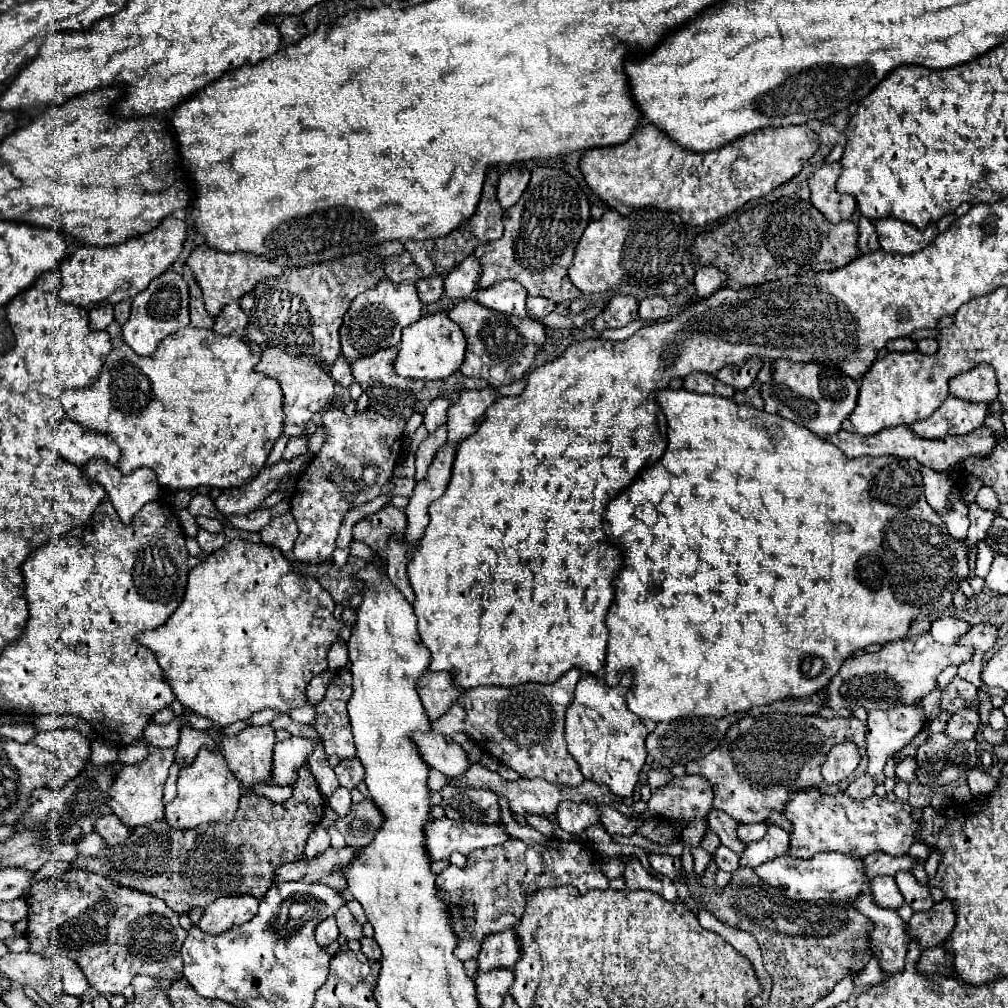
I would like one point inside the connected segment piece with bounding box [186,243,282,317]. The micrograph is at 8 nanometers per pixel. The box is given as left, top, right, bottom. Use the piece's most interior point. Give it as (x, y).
(224, 277)

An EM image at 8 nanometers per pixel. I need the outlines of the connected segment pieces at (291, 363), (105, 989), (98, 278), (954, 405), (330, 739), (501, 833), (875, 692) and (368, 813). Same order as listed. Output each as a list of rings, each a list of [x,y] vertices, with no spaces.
[[[266,345],[260,353],[260,363],[256,365],[256,371],[274,377],[284,391],[284,427],[282,431],[290,437],[300,437],[304,433],[306,423],[320,413],[334,397],[334,379],[330,373],[320,365],[318,359],[312,359],[312,355],[288,355],[280,347]]]
[[[70,867],[60,879],[42,879],[34,883],[26,895],[28,911],[28,929],[24,937],[28,939],[30,953],[42,953],[42,949],[54,949],[62,957],[68,957],[78,963],[84,971],[88,983],[104,997],[122,995],[122,991],[132,983],[136,975],[148,975],[158,979],[180,979],[182,977],[182,959],[180,947],[186,939],[186,931],[178,923],[178,915],[158,897],[140,893],[136,889],[114,885],[112,881]]]
[[[166,217],[154,231],[132,237],[124,243],[110,247],[78,247],[60,265],[60,299],[70,305],[92,309],[100,301],[108,301],[114,305],[132,295],[138,295],[148,287],[152,279],[162,275],[174,263],[174,259],[182,251],[186,231],[188,223],[184,219]]]
[[[948,395],[946,401],[934,411],[932,417],[912,425],[912,431],[924,439],[944,439],[946,435],[968,435],[984,425],[990,405],[960,401]]]
[[[344,667],[334,675],[332,683],[326,689],[324,699],[316,705],[316,719],[310,723],[322,739],[326,757],[334,753],[340,759],[356,755],[350,719],[346,713],[346,703],[350,695],[352,695],[352,673],[348,667]]]
[[[432,819],[424,827],[426,851],[432,861],[446,861],[454,851],[468,855],[476,849],[490,845],[502,845],[510,835],[504,825],[480,825],[480,823],[458,823],[452,819]]]
[[[930,633],[916,635],[912,639],[898,639],[886,643],[876,653],[864,653],[860,657],[848,657],[840,673],[836,673],[828,687],[824,687],[826,695],[826,707],[830,709],[892,709],[898,703],[912,705],[920,701],[924,695],[928,695],[934,685],[936,677],[942,669],[948,665],[960,665],[964,659],[968,661],[972,657],[972,647],[960,647],[960,645],[940,645],[932,639]]]
[[[364,799],[362,803],[354,803],[352,811],[344,819],[338,819],[326,807],[320,827],[328,829],[334,825],[344,835],[348,847],[362,849],[368,843],[372,843],[376,831],[380,829],[380,823],[384,823],[382,811],[372,803],[372,799]]]

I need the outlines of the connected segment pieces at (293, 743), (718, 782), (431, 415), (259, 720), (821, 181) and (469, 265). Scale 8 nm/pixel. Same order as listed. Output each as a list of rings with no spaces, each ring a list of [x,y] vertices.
[[[290,737],[286,741],[276,741],[272,757],[272,785],[294,785],[298,779],[298,769],[306,763],[308,755],[314,751],[312,739]]]
[[[784,713],[744,717],[728,729],[724,741],[712,753],[696,761],[696,765],[686,765],[686,771],[704,775],[712,785],[716,809],[728,813],[738,823],[762,823],[772,811],[784,811],[784,803],[792,791],[816,787],[822,793],[828,793],[830,785],[826,785],[820,775],[820,767],[828,751],[846,739],[854,741],[862,753],[862,761],[854,775],[846,779],[846,785],[850,785],[854,777],[862,775],[868,765],[864,735],[866,725],[856,717],[820,719],[814,715],[802,717]]]
[[[440,397],[436,401],[432,401],[428,407],[426,407],[426,415],[424,415],[424,427],[428,431],[436,431],[436,427],[444,425],[446,423],[446,411],[448,411],[448,399]]]
[[[265,709],[254,713],[250,718],[250,722],[253,725],[265,725],[271,723],[278,714],[272,709]]]
[[[824,163],[818,171],[808,177],[810,201],[822,211],[832,223],[852,219],[856,211],[856,199],[852,195],[836,193],[836,179],[840,175],[840,163]]]
[[[466,257],[458,267],[454,267],[444,279],[444,297],[466,299],[478,289],[482,267],[476,257]]]

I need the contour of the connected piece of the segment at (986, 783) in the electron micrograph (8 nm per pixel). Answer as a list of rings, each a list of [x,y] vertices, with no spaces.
[[[974,767],[970,773],[967,773],[967,784],[972,795],[986,795],[996,787],[994,777],[978,767]]]

